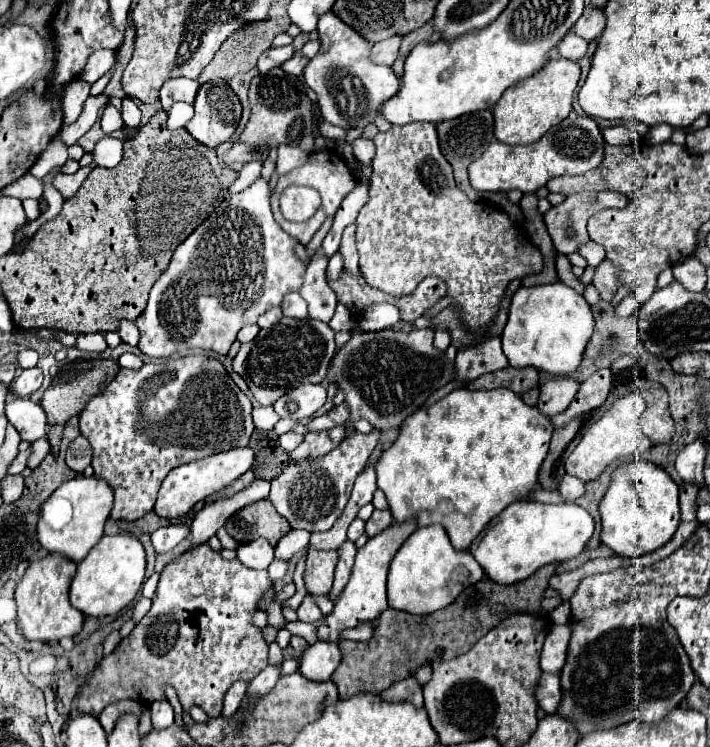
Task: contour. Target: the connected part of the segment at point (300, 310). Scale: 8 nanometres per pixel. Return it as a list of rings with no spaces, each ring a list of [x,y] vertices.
[[[289,293],[283,303],[281,303],[283,315],[285,317],[297,317],[297,319],[305,319],[307,317],[307,305],[305,299],[299,293]]]

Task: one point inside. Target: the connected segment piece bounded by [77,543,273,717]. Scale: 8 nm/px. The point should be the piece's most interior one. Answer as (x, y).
(198, 636)

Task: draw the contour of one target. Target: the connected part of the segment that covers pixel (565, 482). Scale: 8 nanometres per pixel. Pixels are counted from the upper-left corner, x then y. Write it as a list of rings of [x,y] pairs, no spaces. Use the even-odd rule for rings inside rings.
[[[565,475],[557,487],[559,495],[565,499],[565,501],[575,501],[577,497],[581,497],[585,493],[585,483],[577,477],[571,477],[571,475]]]

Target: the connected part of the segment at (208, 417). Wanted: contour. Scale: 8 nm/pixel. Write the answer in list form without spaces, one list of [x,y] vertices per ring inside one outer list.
[[[187,355],[187,357],[171,359],[171,361],[165,361],[165,363],[145,363],[137,371],[121,369],[117,373],[117,377],[107,385],[107,389],[103,393],[99,393],[97,397],[93,397],[87,403],[87,407],[81,411],[81,415],[79,415],[79,427],[81,427],[81,435],[87,437],[89,443],[91,443],[91,447],[93,447],[93,463],[91,465],[95,469],[95,477],[105,479],[113,487],[113,491],[115,491],[115,503],[113,503],[113,509],[111,509],[111,519],[115,519],[115,521],[119,521],[119,519],[135,521],[135,519],[141,519],[145,513],[149,513],[153,509],[153,505],[155,505],[157,489],[161,487],[165,475],[171,469],[175,469],[177,465],[183,465],[183,463],[189,463],[189,461],[197,461],[197,459],[203,459],[203,457],[219,453],[219,451],[229,451],[233,447],[247,447],[249,437],[251,437],[251,433],[255,429],[253,427],[253,419],[251,419],[251,401],[235,385],[235,381],[229,377],[229,373],[221,365],[221,361],[205,357],[205,355]]]

